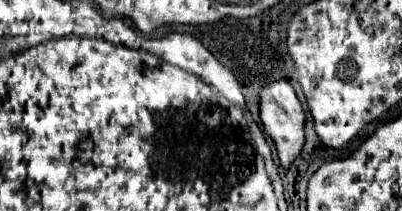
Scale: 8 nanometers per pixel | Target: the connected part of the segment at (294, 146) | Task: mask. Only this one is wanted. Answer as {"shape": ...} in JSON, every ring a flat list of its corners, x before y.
{"shape":[[276,81,276,83,270,83,262,89,262,93,260,93,260,117,262,117,264,131,272,137,272,141,276,145,280,167,284,171,288,171,290,165,294,163,294,159,300,155,300,151,304,147,304,139,306,139,306,133,304,133,306,115,304,115,302,103,298,101,298,97,288,81]]}

